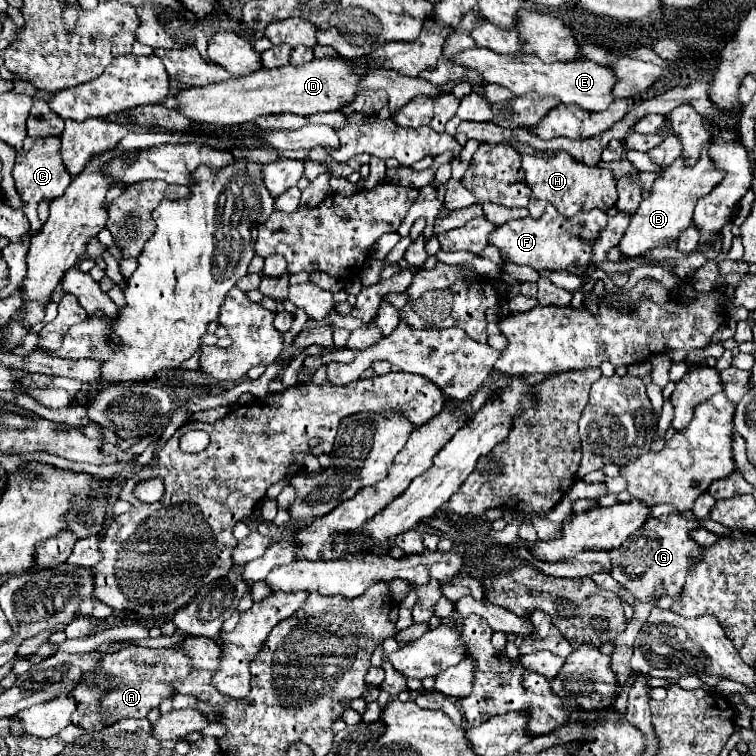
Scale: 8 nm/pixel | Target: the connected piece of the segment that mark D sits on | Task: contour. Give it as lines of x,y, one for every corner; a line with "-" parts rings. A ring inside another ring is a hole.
312,60
302,66
282,66
282,68
262,68
250,76
234,78
206,88
182,88
176,92
176,110
188,116
194,124
206,124
210,128
232,128
240,124
254,122
258,116
292,112
300,116
310,116
316,112
332,112
342,104
350,102
358,90
358,76
350,72
350,64
344,60

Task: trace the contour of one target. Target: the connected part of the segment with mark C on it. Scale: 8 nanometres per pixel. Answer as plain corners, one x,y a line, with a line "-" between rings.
26,136
24,140
24,148
22,152
18,152
16,156
16,166
12,170
14,182
16,182
16,190
20,192
22,200
26,202
24,214
30,220
30,230
36,232
38,230
38,214
36,214
36,206
40,200
48,198
53,200
64,194
64,190
68,188
72,176
66,172
62,158
58,156
58,148
60,148
60,138
58,136
46,136
46,138
30,138

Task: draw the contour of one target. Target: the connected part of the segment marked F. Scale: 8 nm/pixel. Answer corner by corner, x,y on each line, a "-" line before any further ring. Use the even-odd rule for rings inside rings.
548,204
540,218
526,216
498,226
490,234
490,244
500,248
504,260
526,264
536,270
566,270
582,276
590,268
594,242
600,236
606,222
608,222
608,214
600,208
566,218
554,208
554,204

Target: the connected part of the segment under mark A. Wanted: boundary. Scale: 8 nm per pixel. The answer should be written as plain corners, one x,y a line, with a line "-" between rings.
130,646
120,652
108,654
102,660
98,672
90,672
78,680
72,696
78,700
78,708
72,714
72,722
86,728
86,732
100,732
102,728
116,724
124,718
146,718
152,708
168,696
174,696
174,682
186,678
192,672
188,654
176,648
148,648

